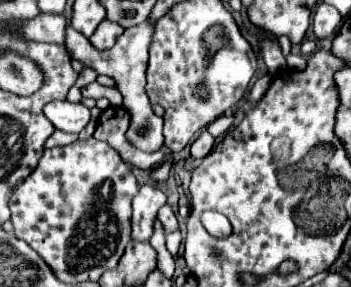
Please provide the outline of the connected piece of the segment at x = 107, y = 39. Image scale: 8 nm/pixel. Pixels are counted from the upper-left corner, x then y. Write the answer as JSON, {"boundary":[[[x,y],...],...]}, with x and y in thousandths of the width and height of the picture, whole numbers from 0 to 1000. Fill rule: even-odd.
{"boundary":[[[293,70],[282,84],[282,98],[265,111],[265,125],[254,132],[254,146],[276,167],[276,174],[305,174],[328,153],[328,139],[350,118],[350,98],[316,70]]]}

